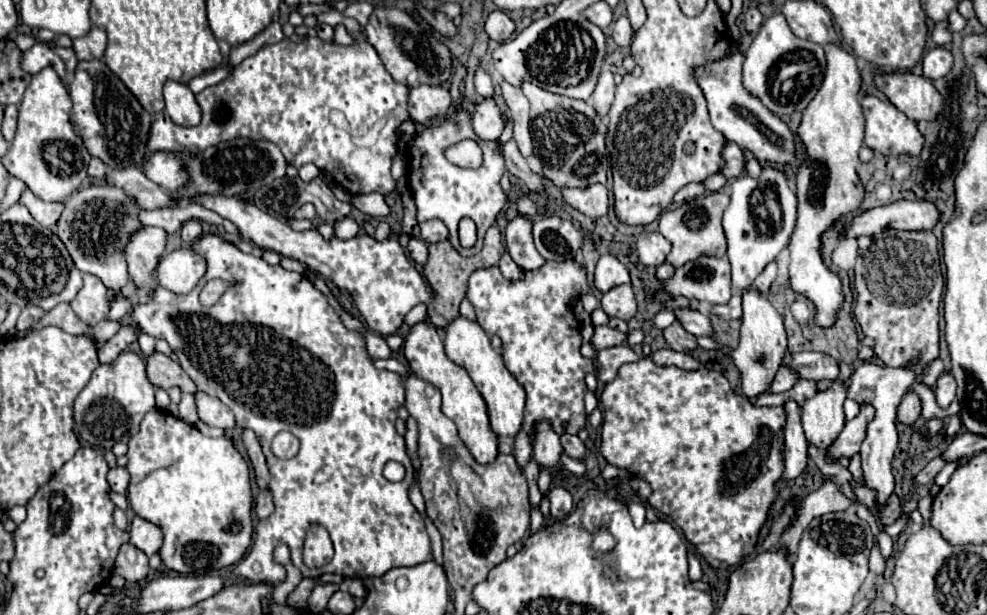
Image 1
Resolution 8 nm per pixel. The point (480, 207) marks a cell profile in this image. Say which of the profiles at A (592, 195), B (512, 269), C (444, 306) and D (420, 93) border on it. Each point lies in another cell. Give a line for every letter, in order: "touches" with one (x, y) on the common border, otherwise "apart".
A: apart
B: apart
C: touches (472, 254)
D: touches (433, 121)

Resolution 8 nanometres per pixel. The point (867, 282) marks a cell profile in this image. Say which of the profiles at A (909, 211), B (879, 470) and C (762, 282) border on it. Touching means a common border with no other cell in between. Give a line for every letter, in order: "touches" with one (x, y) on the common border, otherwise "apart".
A: touches (894, 228)
B: touches (902, 366)
C: apart

